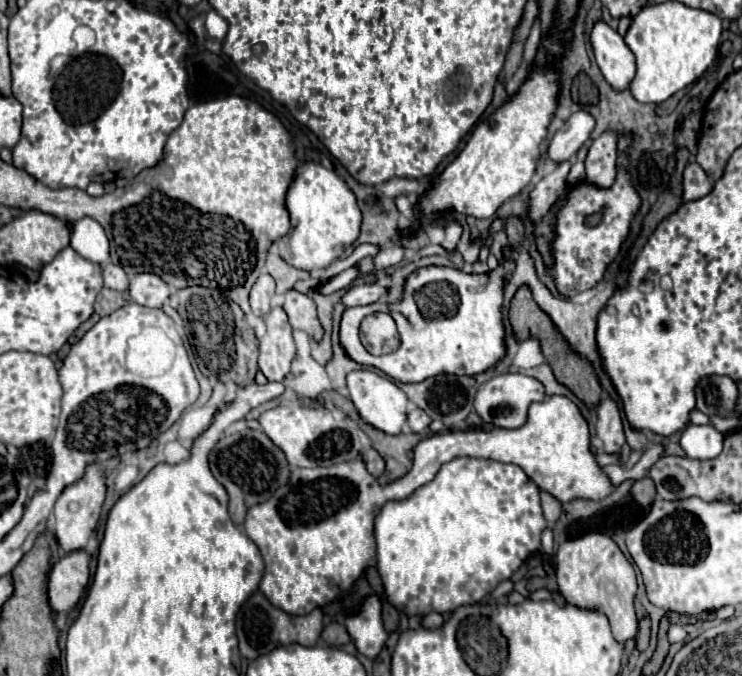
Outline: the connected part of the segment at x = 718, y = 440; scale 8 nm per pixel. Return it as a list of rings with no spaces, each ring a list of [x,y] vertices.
[[[688,425],[680,445],[690,459],[714,459],[722,453],[722,441],[724,435],[710,425]]]

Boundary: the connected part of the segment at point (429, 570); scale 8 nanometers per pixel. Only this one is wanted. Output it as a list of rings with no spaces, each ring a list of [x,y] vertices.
[[[458,457],[452,459],[450,463],[442,465],[442,469],[438,471],[438,475],[434,477],[434,481],[422,485],[420,489],[416,489],[408,499],[404,501],[390,501],[382,507],[382,511],[376,515],[374,519],[374,533],[376,533],[376,559],[378,559],[378,573],[382,577],[384,583],[384,591],[386,591],[386,599],[398,607],[400,611],[404,611],[406,615],[426,615],[430,611],[438,611],[438,613],[450,613],[454,609],[458,609],[460,605],[466,605],[472,601],[472,593],[474,591],[484,591],[490,593],[492,589],[496,589],[496,585],[504,579],[510,579],[512,573],[528,559],[530,553],[540,549],[540,533],[546,527],[546,519],[542,515],[540,509],[540,491],[538,487],[528,479],[528,475],[518,467],[518,465],[510,465],[510,463],[498,463],[492,459],[474,459],[474,457]]]

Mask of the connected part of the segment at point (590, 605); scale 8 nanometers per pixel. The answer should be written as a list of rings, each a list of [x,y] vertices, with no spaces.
[[[586,533],[580,539],[562,543],[556,555],[556,575],[560,593],[566,597],[570,605],[604,613],[610,621],[612,635],[618,643],[636,639],[638,633],[638,619],[634,611],[634,595],[638,589],[636,571],[608,535]]]

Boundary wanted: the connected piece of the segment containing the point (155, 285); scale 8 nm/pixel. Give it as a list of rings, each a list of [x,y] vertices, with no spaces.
[[[140,273],[130,279],[130,297],[134,303],[144,307],[162,309],[162,305],[170,299],[170,287],[158,277],[150,273]]]

